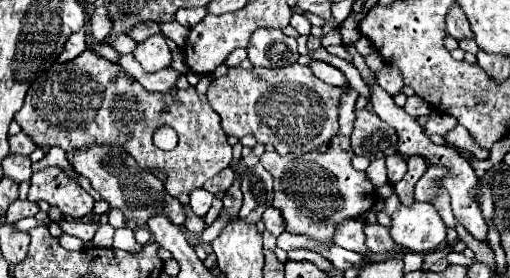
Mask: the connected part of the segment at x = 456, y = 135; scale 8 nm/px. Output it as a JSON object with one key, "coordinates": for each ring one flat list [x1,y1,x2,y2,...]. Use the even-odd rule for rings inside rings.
{"coordinates":[[457,126,455,130,451,130,451,132,445,136,445,140,447,140,449,144,457,146,457,148,467,148,467,150,473,152,475,158,479,158,479,160,483,160,483,158,489,156,489,150,481,150,481,148,473,142,473,138,469,136,469,132,467,132,463,126]]}

